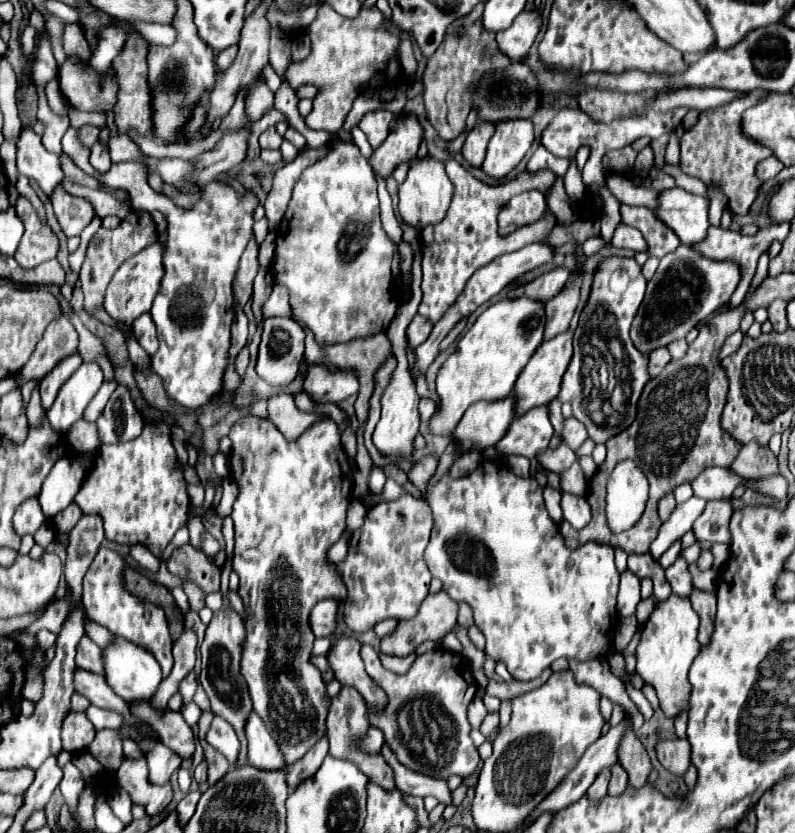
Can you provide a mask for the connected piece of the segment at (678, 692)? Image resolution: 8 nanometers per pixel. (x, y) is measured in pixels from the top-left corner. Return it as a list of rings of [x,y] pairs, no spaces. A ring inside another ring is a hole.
[[[671,593],[665,601],[657,601],[651,617],[645,623],[641,643],[637,647],[637,673],[645,683],[651,683],[661,701],[661,709],[665,715],[677,715],[681,709],[689,707],[691,685],[687,681],[687,671],[699,653],[697,641],[699,615],[691,607],[687,597]]]

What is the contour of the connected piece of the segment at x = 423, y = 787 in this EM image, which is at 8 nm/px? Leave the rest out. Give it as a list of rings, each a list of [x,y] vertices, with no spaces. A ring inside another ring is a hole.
[[[383,747],[383,757],[385,761],[391,765],[391,769],[395,771],[395,783],[397,789],[405,795],[417,795],[417,797],[427,797],[433,795],[437,797],[441,803],[451,805],[451,789],[447,785],[445,779],[439,777],[429,777],[429,775],[419,775],[417,771],[411,771],[407,767],[403,767],[397,759],[397,755],[391,751],[391,747]]]

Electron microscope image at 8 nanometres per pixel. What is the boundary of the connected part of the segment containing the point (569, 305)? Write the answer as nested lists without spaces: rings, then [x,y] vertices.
[[[577,281],[573,287],[563,289],[559,295],[555,295],[551,301],[545,303],[547,321],[545,321],[543,341],[549,341],[555,335],[565,333],[569,329],[569,321],[579,301],[579,287],[581,287],[581,281]]]

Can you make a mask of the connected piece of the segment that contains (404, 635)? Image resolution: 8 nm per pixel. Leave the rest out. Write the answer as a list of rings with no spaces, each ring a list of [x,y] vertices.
[[[439,591],[435,595],[427,595],[427,599],[421,603],[421,607],[413,619],[399,619],[395,631],[381,639],[381,653],[405,657],[411,651],[415,651],[415,647],[427,639],[433,639],[433,641],[443,639],[455,627],[457,613],[459,613],[459,603],[453,601],[445,591]]]

